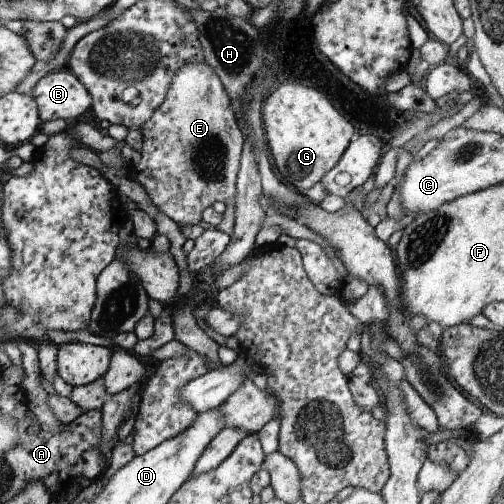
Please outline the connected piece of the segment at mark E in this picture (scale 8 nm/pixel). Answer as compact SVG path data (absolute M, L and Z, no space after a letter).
M207 62L184 64L176 71L170 82L166 100L162 101L150 120L140 126L140 130L143 144L139 154L142 158L132 167L130 178L139 182L152 204L172 218L179 227L200 224L202 212L214 202L236 204L236 183L245 136L233 112L230 96L220 77Z

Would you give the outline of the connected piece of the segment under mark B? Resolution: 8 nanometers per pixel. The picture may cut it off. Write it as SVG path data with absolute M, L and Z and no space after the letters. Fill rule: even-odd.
M66 67L43 76L30 95L38 105L42 124L58 118L78 123L91 108L90 93Z

